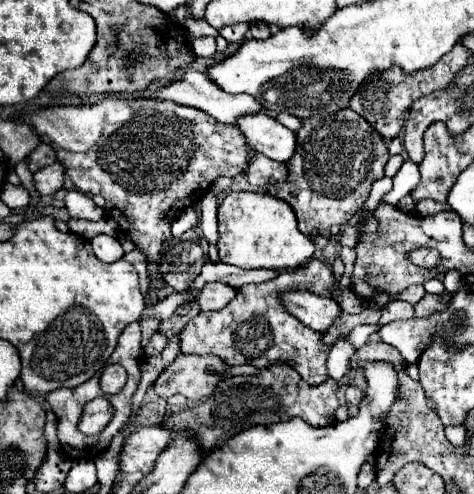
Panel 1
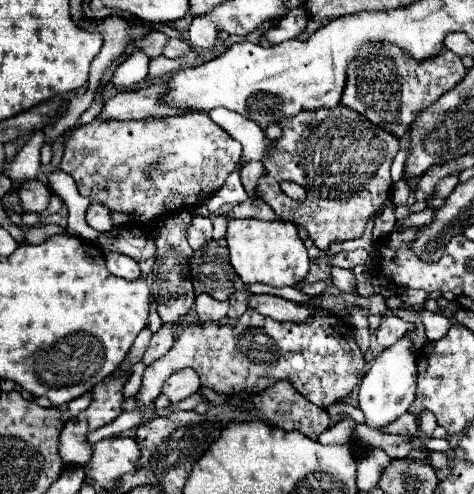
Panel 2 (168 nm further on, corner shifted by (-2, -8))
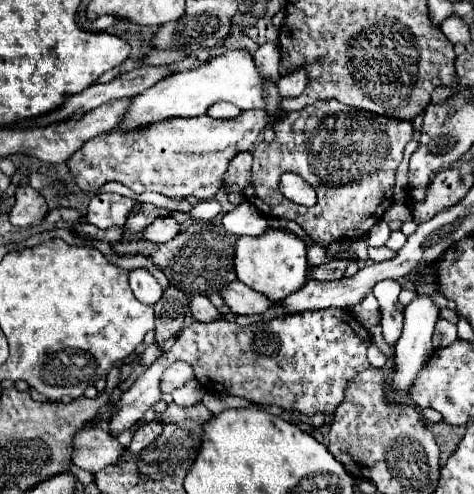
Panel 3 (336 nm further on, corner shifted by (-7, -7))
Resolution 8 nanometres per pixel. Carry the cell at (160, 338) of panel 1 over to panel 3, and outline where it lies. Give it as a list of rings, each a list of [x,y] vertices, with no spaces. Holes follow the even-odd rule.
[[[155,345],[153,347],[147,347],[145,351],[143,351],[143,355],[141,355],[141,359],[139,359],[139,365],[143,365],[143,367],[149,367],[151,363],[155,363],[157,359],[159,359],[159,355],[161,355],[163,351],[161,349],[157,349]]]

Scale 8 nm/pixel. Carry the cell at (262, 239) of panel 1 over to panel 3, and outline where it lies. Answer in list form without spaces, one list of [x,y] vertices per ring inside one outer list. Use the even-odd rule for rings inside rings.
[[[269,229],[261,237],[239,237],[235,245],[235,275],[253,291],[263,293],[271,303],[279,303],[307,281],[309,265],[305,255],[305,243],[291,231]]]

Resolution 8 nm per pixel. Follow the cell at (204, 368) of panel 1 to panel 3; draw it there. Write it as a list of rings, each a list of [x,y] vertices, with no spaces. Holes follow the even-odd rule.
[[[177,361],[173,363],[171,367],[165,369],[165,373],[161,375],[161,391],[163,393],[171,393],[173,389],[181,387],[185,381],[193,379],[193,371],[191,371],[191,365],[189,363],[183,363],[183,361]]]

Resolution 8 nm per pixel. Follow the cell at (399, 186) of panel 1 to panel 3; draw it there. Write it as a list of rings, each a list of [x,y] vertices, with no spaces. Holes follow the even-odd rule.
[[[377,221],[377,223],[371,227],[371,231],[365,235],[365,243],[367,243],[369,247],[381,247],[381,245],[385,245],[385,241],[389,239],[389,235],[391,235],[389,225],[387,225],[385,221]]]

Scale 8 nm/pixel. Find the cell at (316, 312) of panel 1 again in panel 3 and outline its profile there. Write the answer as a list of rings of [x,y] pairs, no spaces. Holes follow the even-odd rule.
[[[233,281],[219,291],[223,303],[231,309],[233,315],[259,315],[271,307],[269,299],[247,289],[243,283]]]

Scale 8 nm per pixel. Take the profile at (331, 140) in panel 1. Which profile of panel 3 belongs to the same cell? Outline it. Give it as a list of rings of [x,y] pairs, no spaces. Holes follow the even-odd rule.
[[[333,99],[333,101],[319,101],[307,105],[301,111],[291,111],[289,115],[273,123],[273,131],[275,131],[275,139],[271,143],[261,141],[253,149],[253,171],[251,171],[249,187],[243,191],[245,199],[253,203],[265,217],[297,221],[317,243],[329,245],[333,241],[363,239],[367,231],[377,221],[381,221],[383,213],[393,203],[395,169],[403,159],[405,145],[413,139],[411,121],[375,115],[371,111],[347,107]],[[285,171],[301,175],[317,191],[317,203],[313,207],[289,203],[289,199],[281,195],[279,177]]]

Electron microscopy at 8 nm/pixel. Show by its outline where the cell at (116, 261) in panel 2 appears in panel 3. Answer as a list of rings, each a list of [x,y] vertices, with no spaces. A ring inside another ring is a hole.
[[[131,269],[129,271],[129,283],[131,283],[135,297],[145,305],[155,305],[163,295],[161,285],[157,283],[157,279],[147,269]]]

